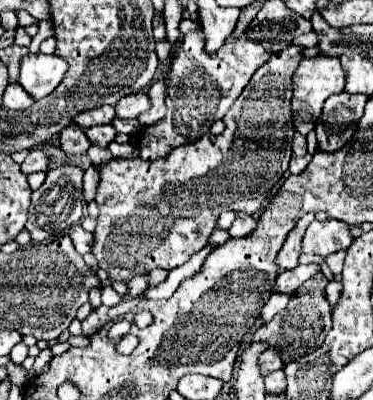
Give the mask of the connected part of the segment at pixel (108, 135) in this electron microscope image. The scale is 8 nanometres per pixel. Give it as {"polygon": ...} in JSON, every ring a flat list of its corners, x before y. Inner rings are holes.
{"polygon":[[106,124,106,126,94,126,94,128,88,128,86,130,86,136,90,138,92,144,98,144,102,148,106,148,114,138,116,138,116,128,112,124]]}

